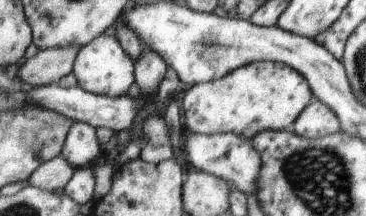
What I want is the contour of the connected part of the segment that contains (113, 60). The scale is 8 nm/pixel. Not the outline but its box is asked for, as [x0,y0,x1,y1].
[73,33,136,97]

